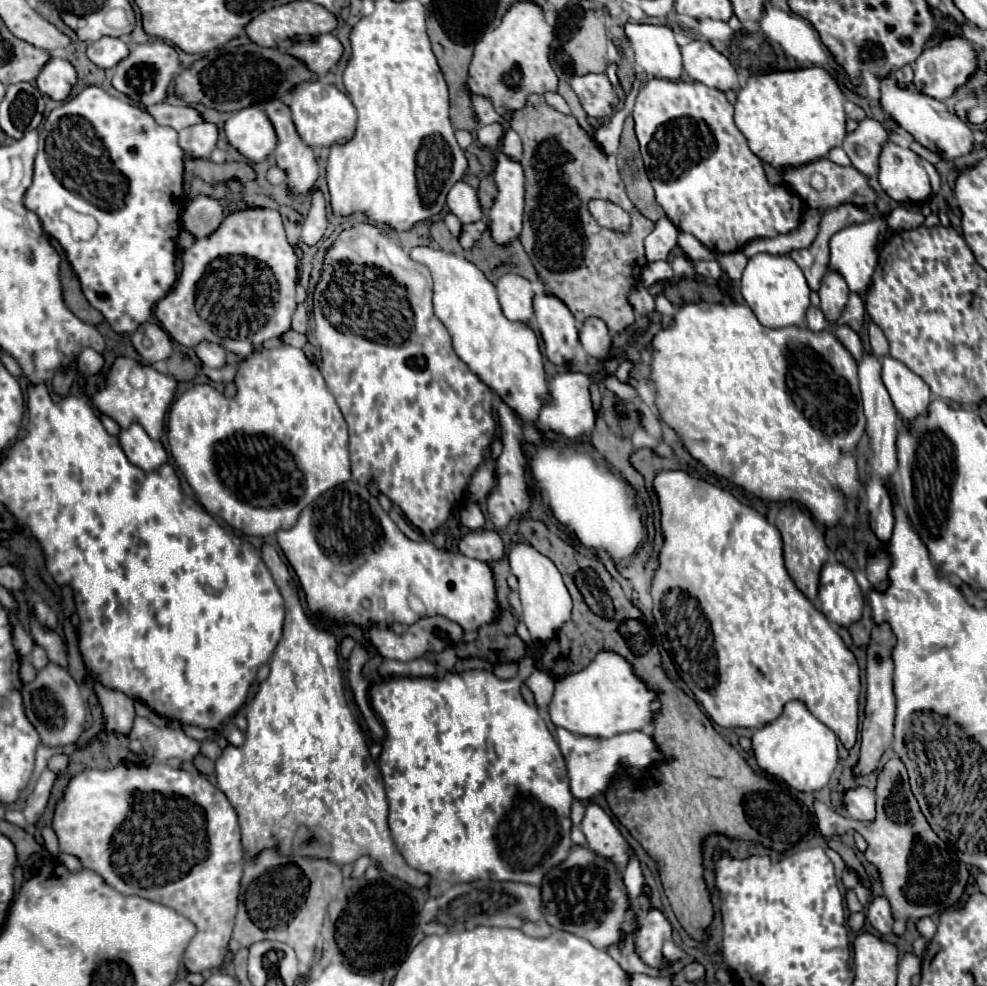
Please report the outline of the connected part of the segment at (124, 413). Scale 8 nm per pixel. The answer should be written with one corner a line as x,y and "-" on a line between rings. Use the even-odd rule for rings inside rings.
117,358
115,364
111,366
109,374
107,374
105,386
95,394
93,402
95,402
99,412
111,416
121,428
127,428
133,422
139,422
139,424
143,424
147,434
151,434
151,438
157,440
161,436
161,432
163,432
163,420
165,420
167,410
169,410
169,404
173,402
177,382
171,376
157,372
153,366
141,366
145,376
147,376
147,382
145,382
143,388
137,390
127,380
133,366
139,366
139,364
135,360
129,360
129,358

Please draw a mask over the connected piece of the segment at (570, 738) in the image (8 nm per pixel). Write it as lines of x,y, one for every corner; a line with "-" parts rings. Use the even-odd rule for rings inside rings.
557,728
555,740
565,758
565,766
567,766
567,774
569,774
569,782
571,782
571,794
577,800
589,800
595,794
605,792
611,778
619,770
627,770
629,774
639,778
653,764
653,760
661,758
659,748
655,746
653,738
643,732
627,732
621,736
613,736
609,740
593,740
589,736
577,736
569,730

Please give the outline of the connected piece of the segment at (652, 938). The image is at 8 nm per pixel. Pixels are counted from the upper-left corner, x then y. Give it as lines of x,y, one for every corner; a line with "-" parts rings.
649,910
643,918
639,918
639,934
635,938
635,952
649,966
663,966
661,944
663,944
665,938
671,938
671,926
669,926
667,918
659,910

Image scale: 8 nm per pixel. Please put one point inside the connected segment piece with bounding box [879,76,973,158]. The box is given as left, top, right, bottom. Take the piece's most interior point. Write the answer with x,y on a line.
928,120

